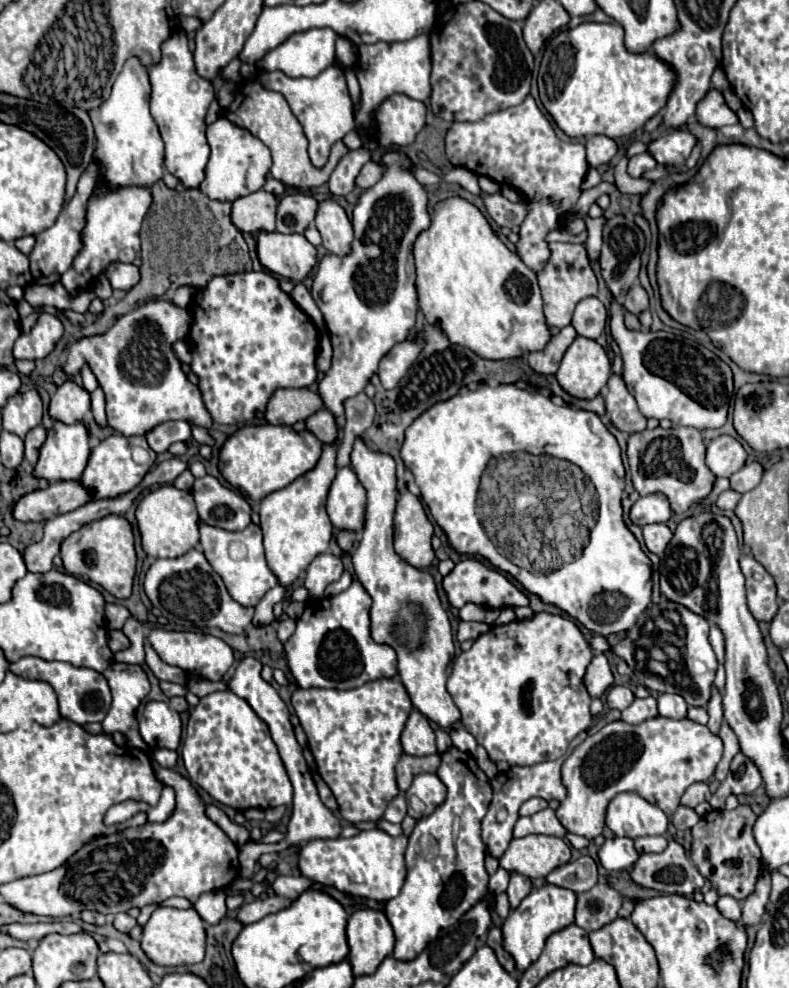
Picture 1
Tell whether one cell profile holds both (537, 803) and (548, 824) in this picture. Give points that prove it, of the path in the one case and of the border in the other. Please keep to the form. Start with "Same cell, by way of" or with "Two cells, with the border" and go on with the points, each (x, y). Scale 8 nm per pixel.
Two cells, with the border (519, 817), (532, 816), (532, 814), (536, 814), (536, 812), (541, 812), (542, 810), (545, 810), (548, 807)

